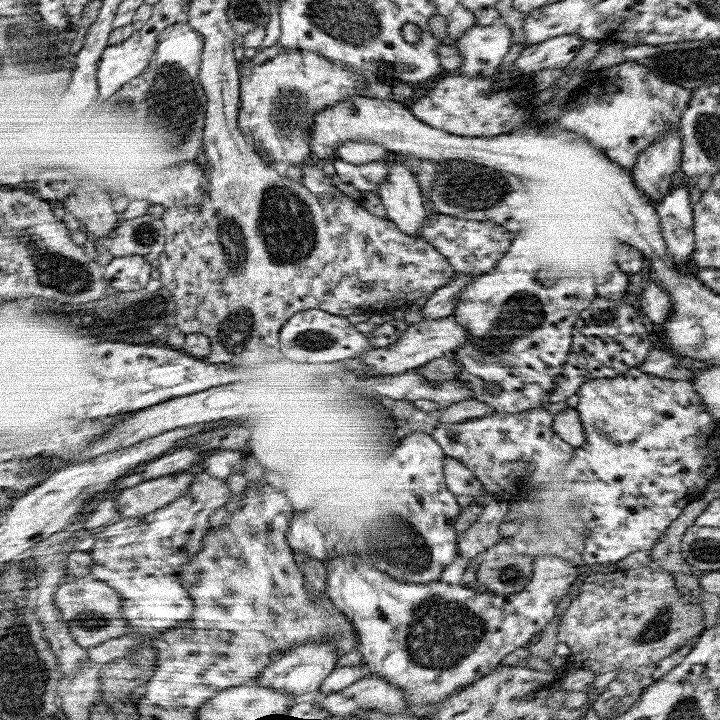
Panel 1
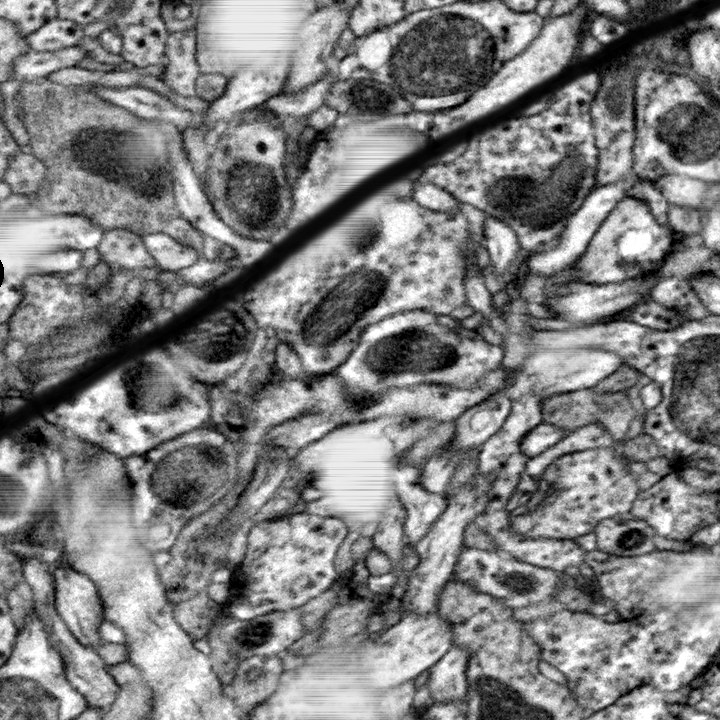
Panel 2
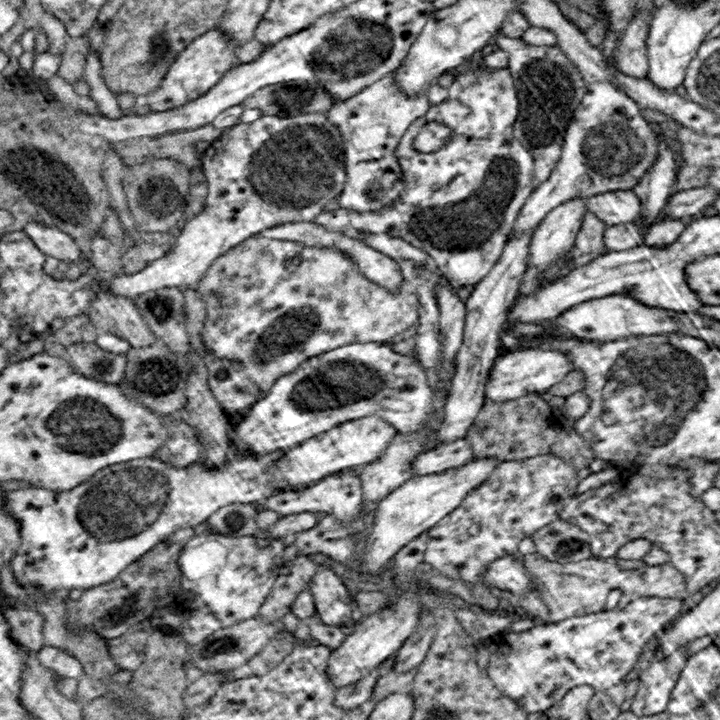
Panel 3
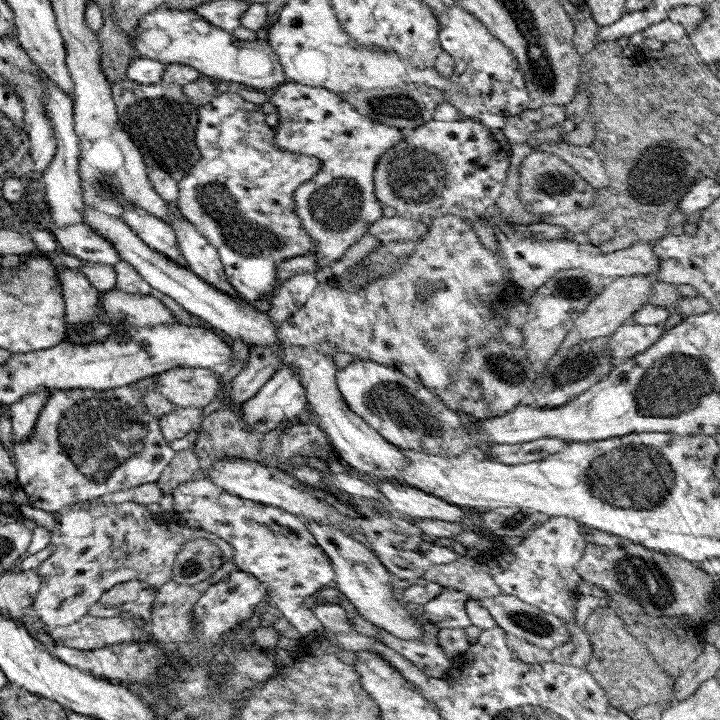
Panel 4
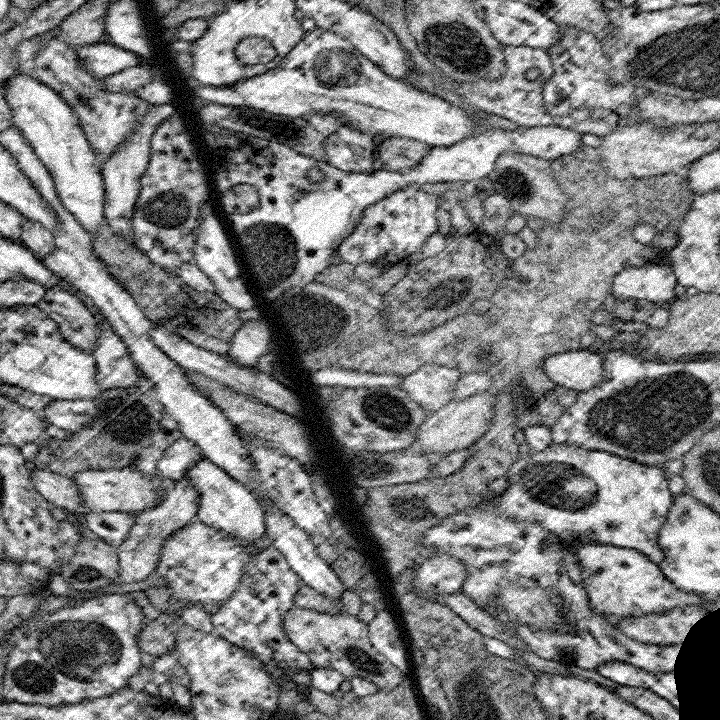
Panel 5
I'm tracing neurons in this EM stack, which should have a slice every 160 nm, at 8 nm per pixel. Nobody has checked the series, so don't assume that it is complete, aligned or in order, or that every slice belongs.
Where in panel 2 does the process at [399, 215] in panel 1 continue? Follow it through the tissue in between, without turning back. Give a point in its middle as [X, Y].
[500, 242]

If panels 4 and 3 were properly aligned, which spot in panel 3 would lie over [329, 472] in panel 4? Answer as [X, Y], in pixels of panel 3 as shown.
[413, 454]

